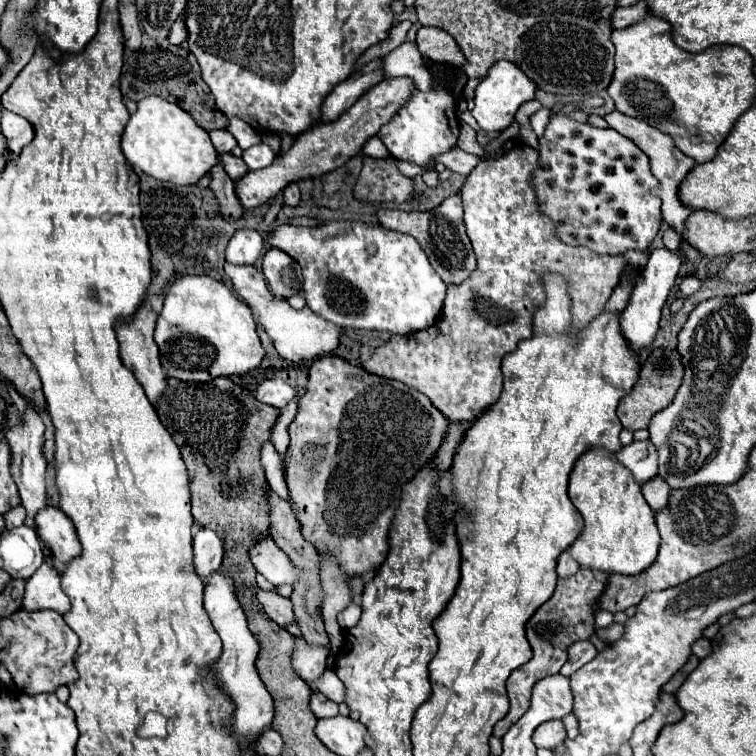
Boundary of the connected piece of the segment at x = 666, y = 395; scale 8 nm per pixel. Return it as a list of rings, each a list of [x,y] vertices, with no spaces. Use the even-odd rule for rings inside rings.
[[[654,348],[640,370],[638,382],[634,384],[630,394],[626,394],[618,404],[618,418],[620,418],[622,426],[630,432],[648,428],[650,418],[654,414],[658,414],[660,410],[664,410],[666,406],[670,406],[670,402],[674,400],[674,396],[682,384],[682,378],[684,378],[684,366],[682,366],[682,356],[678,354],[678,350]]]

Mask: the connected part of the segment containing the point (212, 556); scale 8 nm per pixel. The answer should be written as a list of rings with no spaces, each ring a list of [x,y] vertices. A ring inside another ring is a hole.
[[[200,528],[194,536],[194,566],[198,568],[198,576],[206,578],[212,570],[218,570],[222,564],[222,556],[224,556],[224,550],[222,550],[222,540],[218,538],[218,534],[210,528]]]

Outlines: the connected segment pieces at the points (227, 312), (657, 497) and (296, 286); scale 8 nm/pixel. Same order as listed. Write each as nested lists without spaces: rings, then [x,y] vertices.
[[[182,276],[178,278],[164,300],[164,308],[158,316],[154,340],[160,348],[160,362],[170,378],[182,382],[212,382],[218,376],[246,374],[260,366],[264,348],[256,332],[256,320],[246,302],[238,300],[222,282],[208,276]]]
[[[656,478],[654,482],[648,482],[648,484],[642,488],[642,494],[644,494],[648,506],[658,514],[658,512],[664,510],[666,504],[668,504],[670,488],[664,484],[662,478]]]
[[[270,248],[264,254],[262,272],[274,296],[290,298],[302,290],[302,268],[294,258],[278,248]]]

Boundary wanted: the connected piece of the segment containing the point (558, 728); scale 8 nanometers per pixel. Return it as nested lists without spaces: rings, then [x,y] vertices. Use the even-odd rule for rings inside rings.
[[[550,720],[550,722],[542,724],[542,726],[538,726],[532,740],[534,740],[536,748],[554,750],[556,746],[560,746],[566,740],[566,728],[564,728],[562,720]]]

